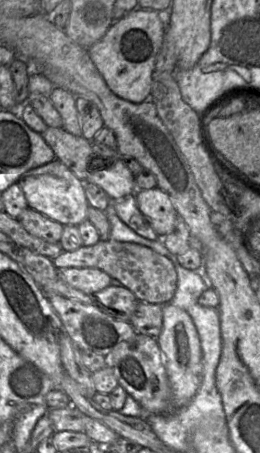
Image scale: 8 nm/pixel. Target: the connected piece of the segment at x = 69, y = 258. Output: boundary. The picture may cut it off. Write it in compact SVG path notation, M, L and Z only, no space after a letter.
M100 240L93 246L82 246L74 252L62 252L52 259L58 270L66 268L97 268L112 279L121 282L139 301L165 305L173 299L178 275L174 264L165 256L152 249L129 242Z

